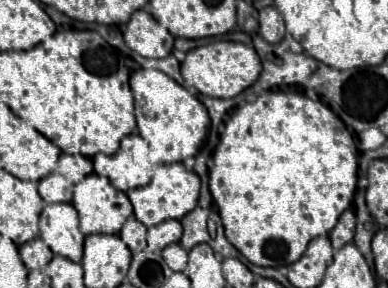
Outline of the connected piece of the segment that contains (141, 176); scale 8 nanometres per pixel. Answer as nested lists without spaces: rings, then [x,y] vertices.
[[[135,117],[135,131],[121,139],[119,151],[113,157],[101,155],[101,153],[95,155],[93,165],[95,165],[95,173],[107,177],[115,185],[115,189],[119,189],[119,191],[127,191],[127,189],[133,189],[133,187],[143,187],[143,185],[147,185],[147,181],[151,181],[153,165],[149,163],[149,143],[145,143],[143,137],[139,135],[137,117]]]

